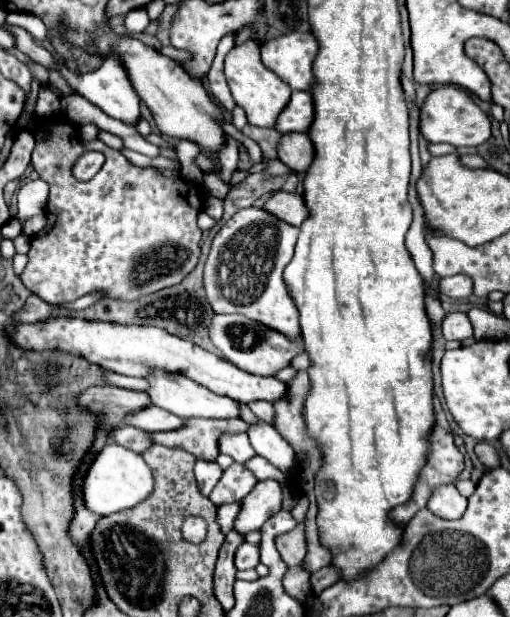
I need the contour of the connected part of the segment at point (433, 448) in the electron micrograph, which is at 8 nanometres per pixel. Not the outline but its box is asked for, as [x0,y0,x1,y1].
[392,427,464,519]

